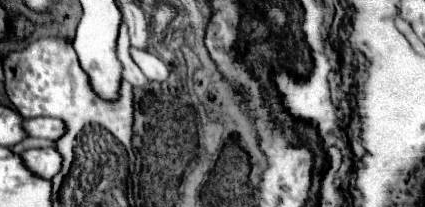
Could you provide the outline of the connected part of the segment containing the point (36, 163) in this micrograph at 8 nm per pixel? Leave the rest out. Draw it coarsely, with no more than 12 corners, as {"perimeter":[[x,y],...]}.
{"perimeter":[[51,147],[23,151],[23,165],[41,179],[51,179],[61,165]]}

